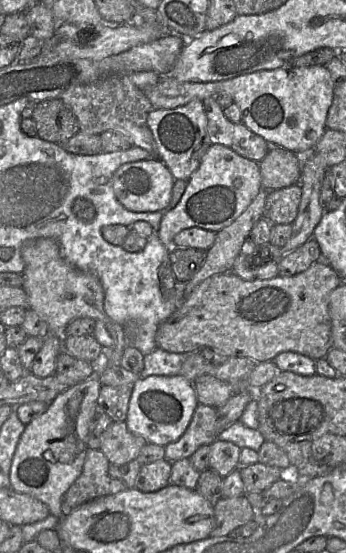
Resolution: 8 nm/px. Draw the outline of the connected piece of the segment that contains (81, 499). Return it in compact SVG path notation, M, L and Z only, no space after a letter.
M88 448L81 475L62 496L61 511L64 517L86 502L127 489L121 479L109 475L109 464L100 449Z

